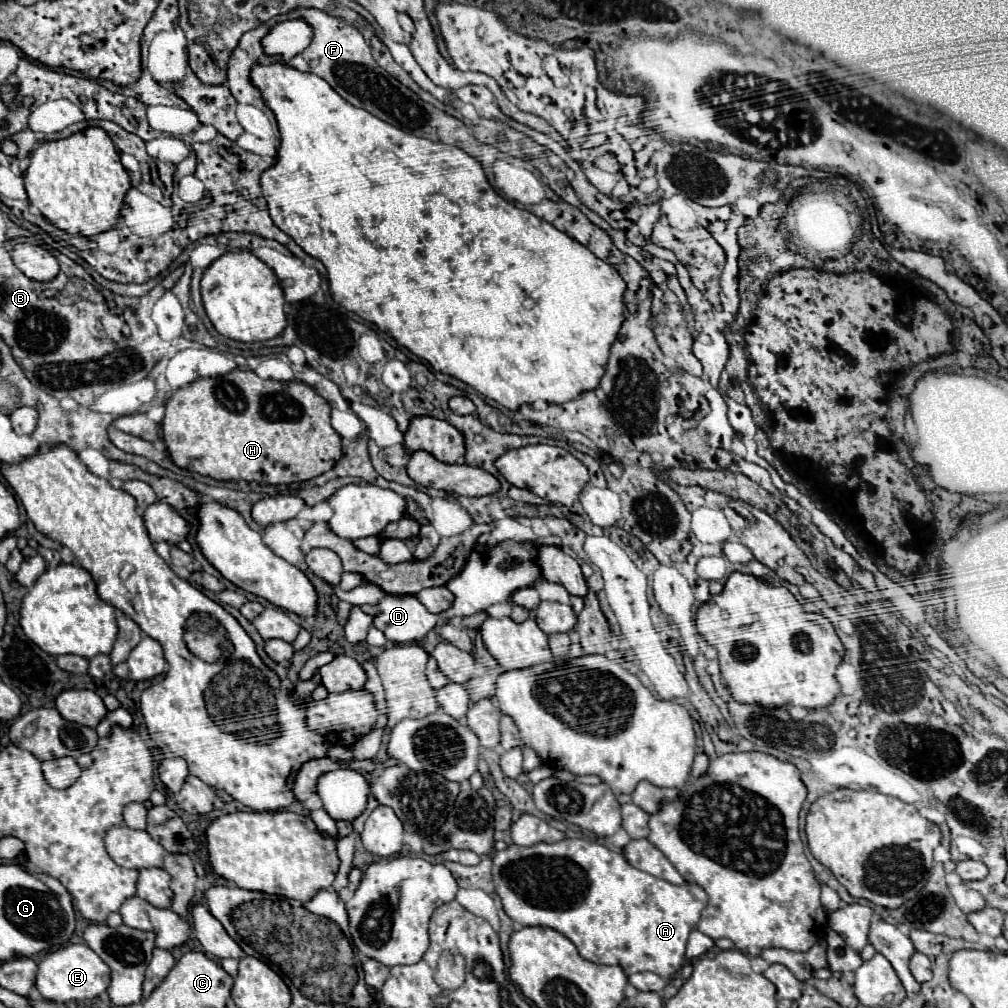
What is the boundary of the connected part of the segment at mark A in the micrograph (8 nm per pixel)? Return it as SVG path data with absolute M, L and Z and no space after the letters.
M566 838L562 842L556 842L556 844L534 844L534 846L516 846L516 844L510 844L508 848L500 850L494 854L492 858L492 880L494 880L494 886L496 886L496 892L502 900L502 906L504 906L504 912L514 920L518 922L520 926L550 926L554 930L558 930L560 934L564 934L566 938L570 938L574 942L574 946L578 948L580 956L584 960L590 960L590 962L596 962L596 964L616 964L616 966L622 966L622 970L630 976L630 974L636 974L636 972L654 972L658 976L662 976L664 980L670 980L684 964L684 950L686 950L686 942L688 942L688 934L696 928L698 920L700 920L700 912L706 908L708 904L708 896L704 892L704 888L700 888L698 884L690 884L690 882L684 882L680 886L676 884L670 884L662 878L656 878L652 874L646 874L642 870L636 870L634 866L628 864L628 860L624 858L624 854L620 852L610 852L606 846L598 844L598 842L590 842L590 840L582 840L582 838Z

